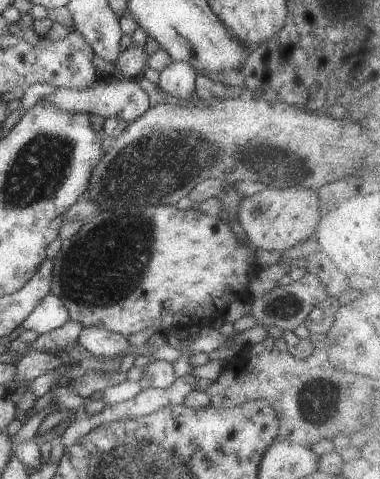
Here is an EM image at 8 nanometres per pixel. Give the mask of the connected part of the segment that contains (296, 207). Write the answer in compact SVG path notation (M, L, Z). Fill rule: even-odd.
M269 187L242 199L238 205L237 219L255 249L287 253L294 245L302 243L317 231L324 210L318 192L311 187Z

